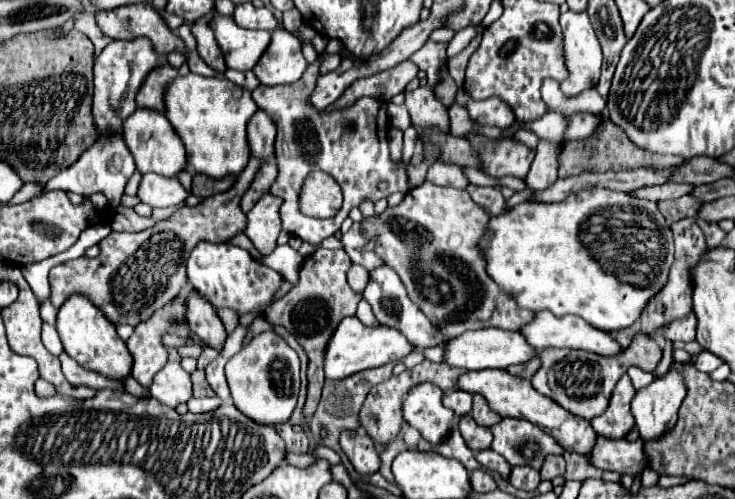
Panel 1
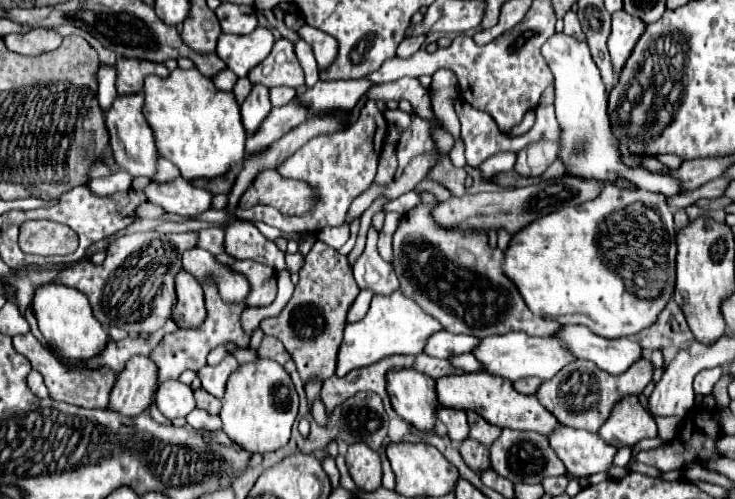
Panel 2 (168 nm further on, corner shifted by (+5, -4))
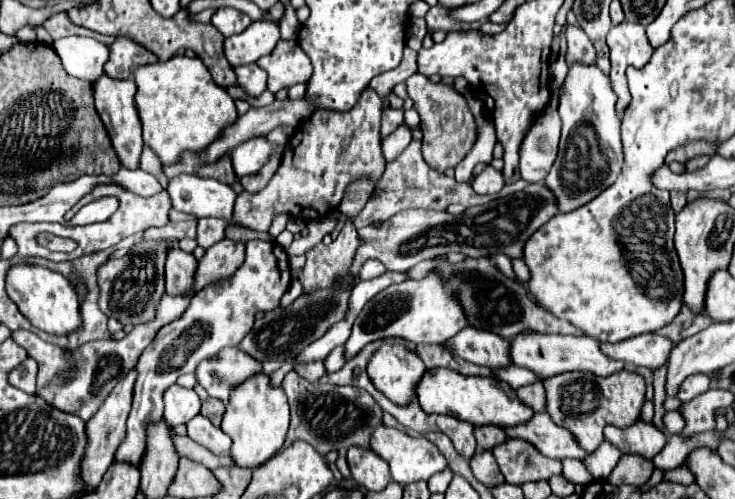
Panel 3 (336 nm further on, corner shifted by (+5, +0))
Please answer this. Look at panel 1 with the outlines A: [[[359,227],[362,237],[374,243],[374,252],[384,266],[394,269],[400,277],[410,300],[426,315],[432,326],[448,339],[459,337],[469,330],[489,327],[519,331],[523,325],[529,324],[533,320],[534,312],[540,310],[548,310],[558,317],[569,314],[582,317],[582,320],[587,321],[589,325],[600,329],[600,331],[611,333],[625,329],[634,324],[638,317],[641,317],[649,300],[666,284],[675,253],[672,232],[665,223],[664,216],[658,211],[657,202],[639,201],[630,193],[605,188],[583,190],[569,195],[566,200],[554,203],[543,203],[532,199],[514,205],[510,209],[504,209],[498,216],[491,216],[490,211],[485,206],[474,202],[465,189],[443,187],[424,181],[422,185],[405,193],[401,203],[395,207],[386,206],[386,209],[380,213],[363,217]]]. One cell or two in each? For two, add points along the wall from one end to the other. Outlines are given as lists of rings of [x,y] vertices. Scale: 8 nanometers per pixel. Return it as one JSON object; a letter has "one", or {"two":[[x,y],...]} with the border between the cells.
{"A":{"two":[[491,216],[484,234],[476,242],[485,272],[505,294],[533,312]]}}

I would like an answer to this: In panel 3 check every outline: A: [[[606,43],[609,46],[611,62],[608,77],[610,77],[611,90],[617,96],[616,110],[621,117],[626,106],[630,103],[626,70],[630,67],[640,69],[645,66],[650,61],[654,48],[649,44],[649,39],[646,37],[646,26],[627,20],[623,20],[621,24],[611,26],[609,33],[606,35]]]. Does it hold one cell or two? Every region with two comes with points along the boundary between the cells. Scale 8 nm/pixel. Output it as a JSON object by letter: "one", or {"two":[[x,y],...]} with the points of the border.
{"A":"one"}

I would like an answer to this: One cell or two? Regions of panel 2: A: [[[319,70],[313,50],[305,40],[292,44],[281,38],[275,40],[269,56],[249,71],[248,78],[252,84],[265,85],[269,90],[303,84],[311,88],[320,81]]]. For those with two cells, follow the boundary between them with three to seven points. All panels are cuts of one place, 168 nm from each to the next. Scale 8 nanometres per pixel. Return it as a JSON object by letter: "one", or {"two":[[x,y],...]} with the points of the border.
{"A":{"two":[[294,44],[294,53],[303,69],[304,83]]}}

